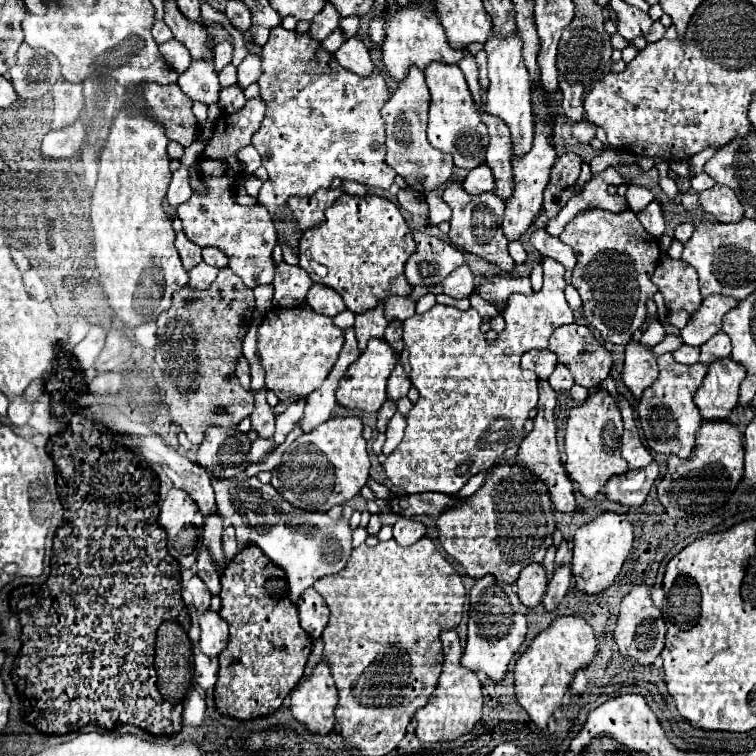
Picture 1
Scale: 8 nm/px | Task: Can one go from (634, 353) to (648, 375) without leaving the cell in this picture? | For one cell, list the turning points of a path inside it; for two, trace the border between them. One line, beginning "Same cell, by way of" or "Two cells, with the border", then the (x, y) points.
Same cell, by way of (639, 366)

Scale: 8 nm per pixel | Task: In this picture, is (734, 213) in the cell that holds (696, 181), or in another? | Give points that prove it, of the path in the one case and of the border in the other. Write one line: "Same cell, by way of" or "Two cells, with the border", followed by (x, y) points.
Two cells, with the border (698, 193), (703, 192), (703, 190), (708, 190), (709, 188), (712, 188), (713, 186), (715, 186), (716, 183)

